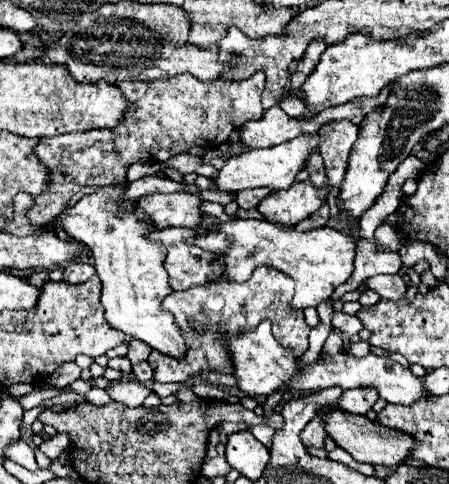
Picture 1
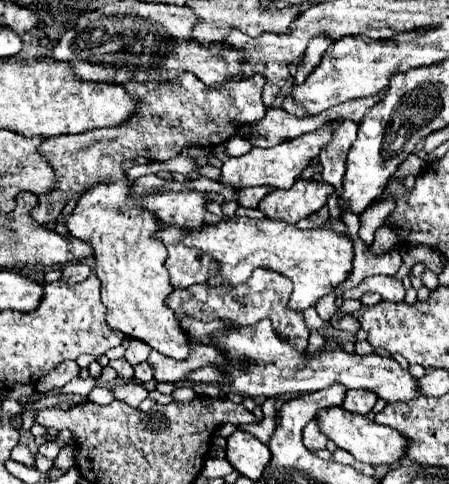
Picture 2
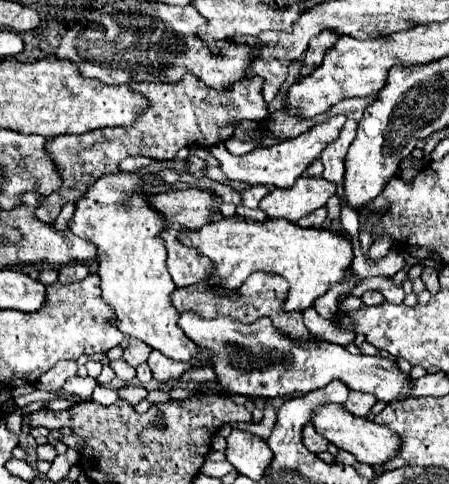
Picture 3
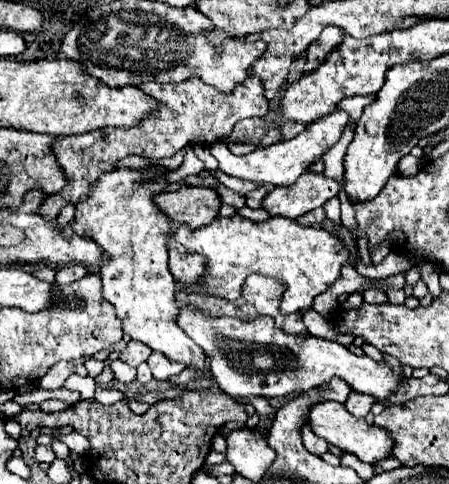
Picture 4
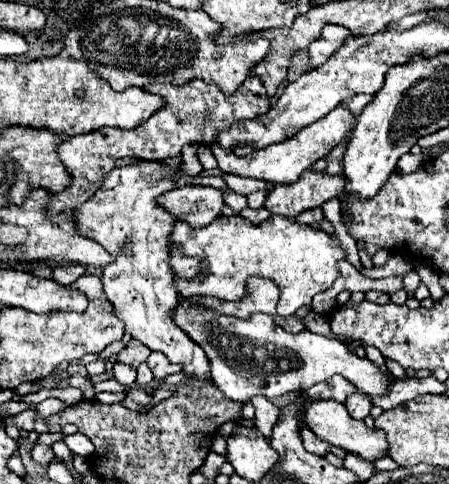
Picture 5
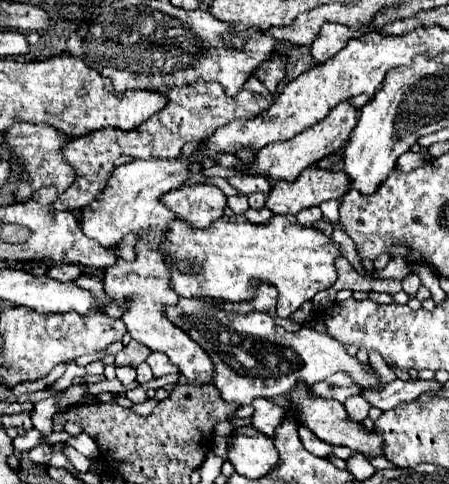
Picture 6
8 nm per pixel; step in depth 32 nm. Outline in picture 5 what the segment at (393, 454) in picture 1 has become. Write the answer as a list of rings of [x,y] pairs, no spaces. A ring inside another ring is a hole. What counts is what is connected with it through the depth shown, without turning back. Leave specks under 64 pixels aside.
[[[306,400],[306,404],[302,404],[302,418],[304,418],[306,426],[320,440],[326,440],[332,446],[340,446],[354,454],[360,454],[368,462],[382,458],[384,448],[388,446],[384,440],[384,432],[380,432],[376,428],[368,428],[362,420],[352,420],[352,416],[348,416],[344,404],[340,404],[336,400]]]

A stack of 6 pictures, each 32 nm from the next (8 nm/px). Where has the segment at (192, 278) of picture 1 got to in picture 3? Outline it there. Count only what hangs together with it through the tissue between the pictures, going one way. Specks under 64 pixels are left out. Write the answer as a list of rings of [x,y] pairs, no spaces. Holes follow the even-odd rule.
[[[172,226],[168,228],[168,232],[164,232],[168,250],[168,270],[172,274],[174,284],[178,288],[186,288],[206,280],[212,272],[212,264],[206,256],[198,254],[196,250],[182,248],[182,244],[176,240],[176,234],[178,232]]]

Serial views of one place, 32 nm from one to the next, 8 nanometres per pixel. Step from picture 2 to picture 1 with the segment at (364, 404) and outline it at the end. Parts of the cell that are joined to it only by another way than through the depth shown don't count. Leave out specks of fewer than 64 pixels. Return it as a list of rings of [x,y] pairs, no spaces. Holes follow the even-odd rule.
[[[354,388],[354,390],[344,392],[340,400],[340,408],[352,414],[366,414],[372,410],[376,400],[378,396],[376,392],[372,392],[372,388]]]

